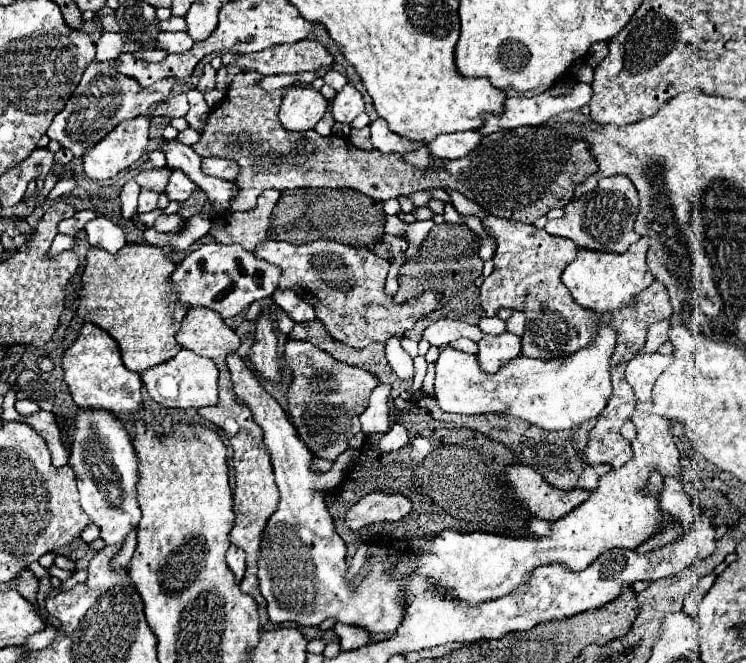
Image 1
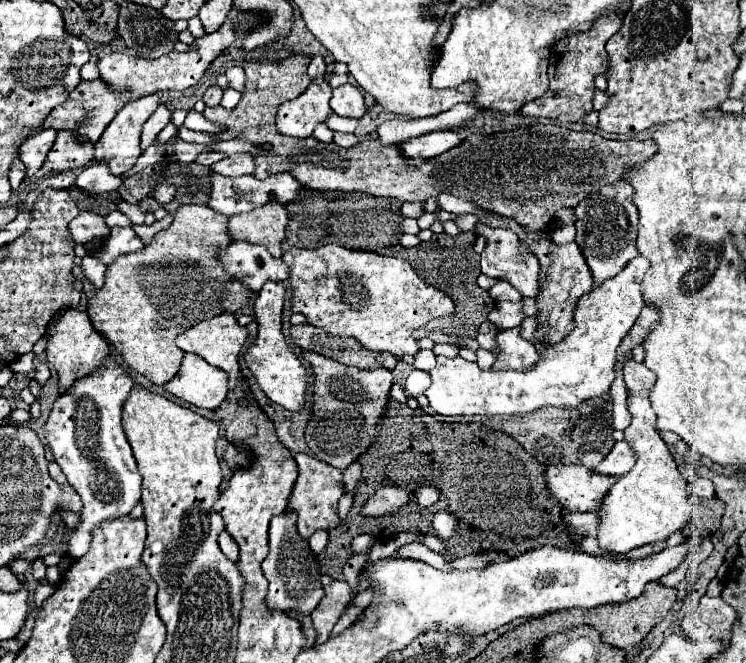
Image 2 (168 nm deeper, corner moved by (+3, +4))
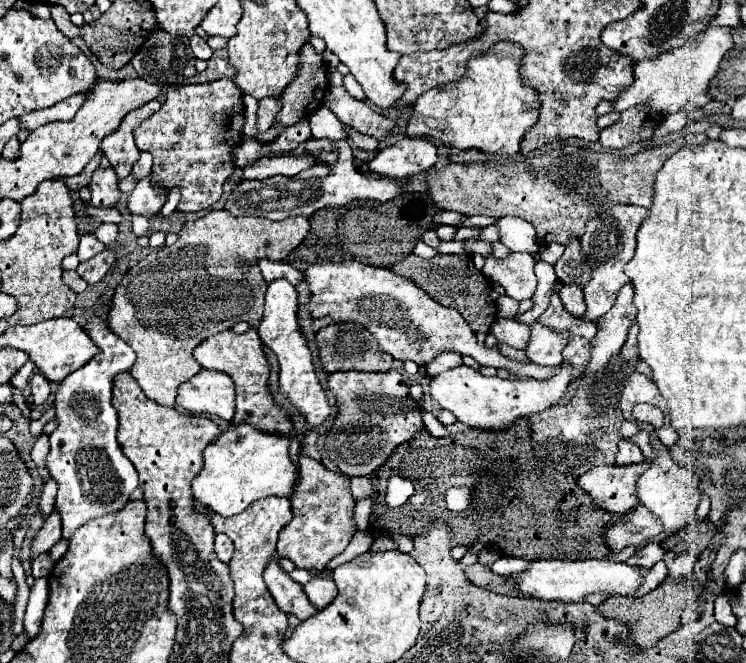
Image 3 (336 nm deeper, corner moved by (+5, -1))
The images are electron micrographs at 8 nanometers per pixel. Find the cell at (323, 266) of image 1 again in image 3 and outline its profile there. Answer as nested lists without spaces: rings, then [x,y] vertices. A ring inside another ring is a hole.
[[[358,260],[316,262],[302,270],[302,276],[310,288],[308,310],[312,318],[330,316],[334,322],[358,322],[376,338],[380,350],[388,352],[396,360],[412,360],[422,366],[442,352],[458,352],[462,356],[472,356],[482,366],[506,368],[522,378],[544,378],[556,372],[556,368],[544,368],[532,362],[518,364],[502,356],[498,348],[478,344],[474,332],[468,328],[458,310],[440,306],[424,290],[420,290],[416,282],[412,284],[412,280],[394,274],[388,268],[368,266]]]

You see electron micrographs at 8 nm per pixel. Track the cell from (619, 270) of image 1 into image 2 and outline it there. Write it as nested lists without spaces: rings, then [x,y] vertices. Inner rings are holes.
[[[638,255],[614,279],[608,279],[604,281],[604,285],[594,287],[590,295],[580,297],[574,315],[576,321],[574,331],[562,343],[550,347],[548,353],[540,357],[540,361],[532,371],[494,371],[494,369],[482,371],[476,363],[470,363],[462,357],[456,359],[438,357],[436,367],[428,371],[432,383],[424,391],[424,395],[430,401],[430,407],[442,415],[514,415],[514,413],[530,413],[546,405],[578,407],[586,399],[604,395],[616,377],[616,355],[618,355],[616,351],[622,339],[626,337],[626,333],[630,331],[630,327],[634,325],[634,321],[638,319],[642,307],[646,305],[640,289],[640,281],[646,271],[648,271],[648,261],[646,257]]]

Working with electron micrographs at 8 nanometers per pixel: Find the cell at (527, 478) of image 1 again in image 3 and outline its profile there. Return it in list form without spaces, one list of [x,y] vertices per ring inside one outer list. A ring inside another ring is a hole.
[[[648,462],[630,466],[596,466],[578,476],[578,486],[590,496],[592,506],[610,514],[624,514],[636,506],[636,480]]]

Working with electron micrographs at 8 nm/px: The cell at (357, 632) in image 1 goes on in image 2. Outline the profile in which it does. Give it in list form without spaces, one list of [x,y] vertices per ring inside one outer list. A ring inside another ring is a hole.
[[[410,541],[408,545],[404,545],[398,553],[396,553],[396,557],[404,557],[404,559],[420,559],[420,561],[424,561],[424,563],[428,563],[428,565],[432,565],[434,563],[434,567],[436,569],[448,569],[448,567],[444,567],[446,565],[446,561],[442,561],[442,557],[440,555],[436,555],[434,551],[430,551],[426,545],[422,545],[420,541]]]

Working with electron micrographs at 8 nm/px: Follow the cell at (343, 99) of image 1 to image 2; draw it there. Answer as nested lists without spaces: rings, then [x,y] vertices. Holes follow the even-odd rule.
[[[350,83],[334,89],[334,95],[330,99],[330,107],[334,109],[334,113],[338,113],[342,117],[360,119],[366,113],[366,103],[364,103],[362,91]]]

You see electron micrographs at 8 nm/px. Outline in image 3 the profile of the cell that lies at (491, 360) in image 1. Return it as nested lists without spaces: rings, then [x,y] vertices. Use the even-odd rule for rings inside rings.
[[[532,322],[528,328],[530,328],[530,340],[528,346],[524,348],[528,358],[540,366],[558,366],[562,362],[560,352],[566,346],[568,334],[556,332],[538,322]]]

